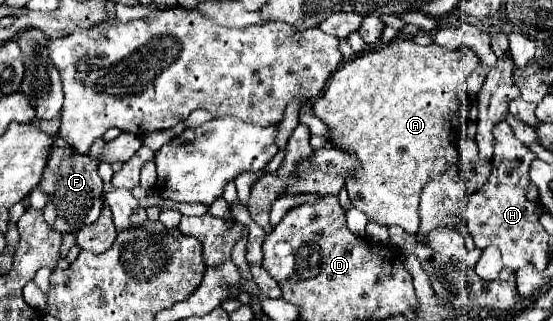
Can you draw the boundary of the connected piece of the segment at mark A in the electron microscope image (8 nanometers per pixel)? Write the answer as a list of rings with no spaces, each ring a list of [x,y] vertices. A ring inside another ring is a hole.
[[[392,40],[390,44],[368,50],[352,62],[340,66],[332,76],[322,96],[312,104],[314,114],[328,126],[330,144],[356,156],[360,168],[348,172],[346,190],[356,208],[360,208],[370,222],[384,226],[402,226],[408,234],[416,234],[420,226],[418,202],[424,184],[444,174],[448,166],[459,158],[456,142],[466,132],[468,95],[466,80],[478,68],[480,58],[472,48],[456,50],[436,44],[420,46],[412,40]]]

